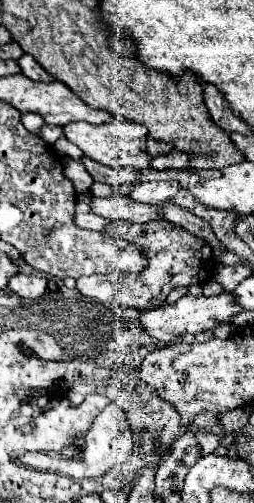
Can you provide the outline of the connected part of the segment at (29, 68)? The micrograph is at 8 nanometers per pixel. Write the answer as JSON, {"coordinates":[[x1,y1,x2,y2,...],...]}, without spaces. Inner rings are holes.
{"coordinates":[[23,55,17,63,19,63,19,67,21,67,23,75,27,75,27,77,29,77,29,79,33,79,33,81,49,83,49,81,53,81,53,79,55,79,51,73,43,71,43,67,39,67,39,63,35,63,33,55]]}

